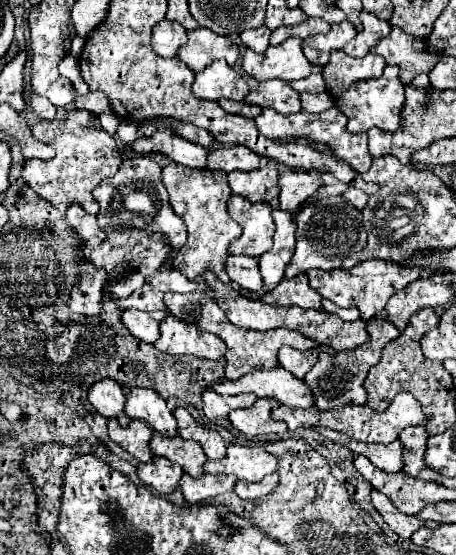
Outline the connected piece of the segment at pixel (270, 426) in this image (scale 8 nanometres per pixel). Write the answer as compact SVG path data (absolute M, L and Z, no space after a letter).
M257 399L257 403L249 409L237 409L229 413L229 421L235 429L239 429L245 435L261 435L261 433L285 433L287 425L281 421L275 421L271 417L271 411L279 407L279 401L273 399Z

